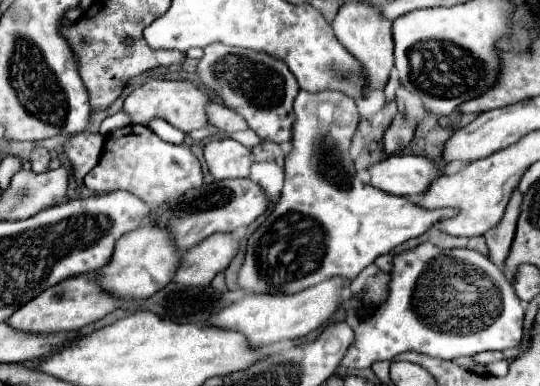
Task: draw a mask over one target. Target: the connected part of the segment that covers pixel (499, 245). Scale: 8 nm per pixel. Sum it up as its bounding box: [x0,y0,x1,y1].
[483,188,521,266]

